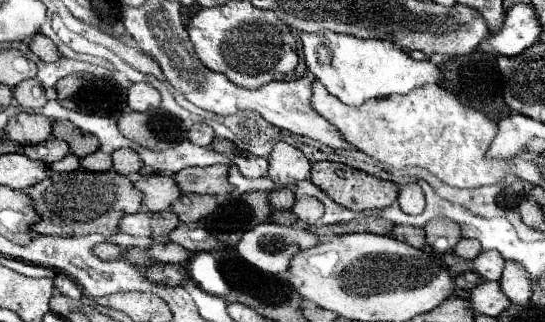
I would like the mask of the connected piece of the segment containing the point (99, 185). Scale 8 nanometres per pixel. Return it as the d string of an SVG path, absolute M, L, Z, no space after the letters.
M80 168L70 174L52 172L46 180L42 180L42 184L32 186L28 194L42 216L42 220L34 224L34 232L38 234L74 236L96 232L112 236L118 232L118 220L122 220L122 216L142 210L142 196L138 196L138 188L134 188L132 180L114 170L86 172Z

